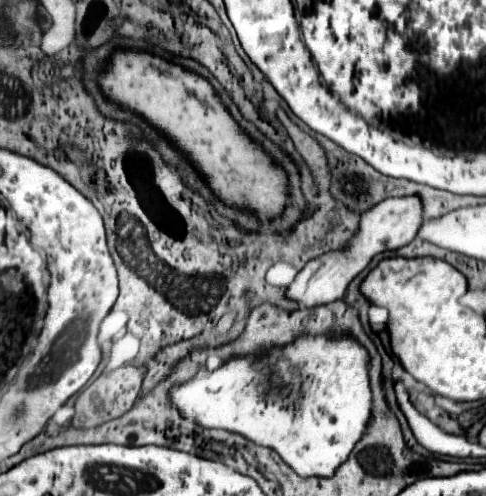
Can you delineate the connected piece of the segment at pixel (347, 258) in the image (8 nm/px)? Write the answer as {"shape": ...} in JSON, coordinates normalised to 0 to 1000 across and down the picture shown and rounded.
{"shape":[[[860,395],[794,399],[778,407],[753,431],[745,431],[741,460],[733,476],[720,484],[716,500],[704,508],[675,508],[675,512],[663,512],[638,524],[601,565],[601,573],[588,581],[588,601],[630,621],[650,621],[650,617],[667,617],[667,613],[700,605],[720,565],[757,536],[765,516],[794,508],[794,504],[819,504],[823,496],[844,492],[856,480],[868,448],[872,448],[872,423],[868,423],[868,407]]]}

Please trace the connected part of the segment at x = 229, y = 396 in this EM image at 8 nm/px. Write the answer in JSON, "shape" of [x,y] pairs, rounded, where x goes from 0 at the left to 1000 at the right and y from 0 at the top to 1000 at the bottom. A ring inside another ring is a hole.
{"shape":[[[617,677],[584,702],[556,702],[547,714],[535,714],[527,722],[525,718],[494,720],[490,726],[477,722],[473,730],[457,734],[444,746],[416,746],[399,766],[362,778],[350,790],[354,790],[354,810],[374,831],[374,839],[403,847],[420,863],[461,863],[498,875],[535,899],[568,907],[576,923],[588,935],[597,935],[617,960],[671,964],[687,956],[695,935],[704,935],[716,911],[724,911],[733,887],[741,887],[765,835],[757,714],[728,681],[716,677],[695,677],[695,681]],[[562,740],[580,740],[580,754],[568,758]]]}

